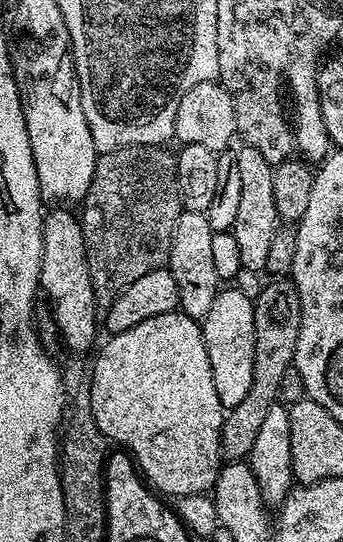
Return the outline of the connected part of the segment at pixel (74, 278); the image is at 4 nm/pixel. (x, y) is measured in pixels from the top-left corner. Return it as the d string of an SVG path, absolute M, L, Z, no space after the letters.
M55 206L43 217L43 261L39 275L39 287L42 295L47 295L51 302L51 310L55 314L55 324L63 335L63 340L75 352L87 352L94 349L95 331L101 328L95 308L93 286L90 282L89 262L86 261L85 238L82 236L82 226L76 213L66 212L66 207Z

